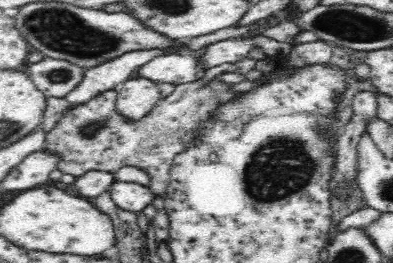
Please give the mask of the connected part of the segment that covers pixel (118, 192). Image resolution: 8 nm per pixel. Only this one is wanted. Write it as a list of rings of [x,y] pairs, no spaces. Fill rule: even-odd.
[[[114,182],[111,186],[112,199],[124,210],[130,210],[137,214],[144,208],[152,206],[156,200],[156,194],[150,186],[137,184],[136,182]]]

